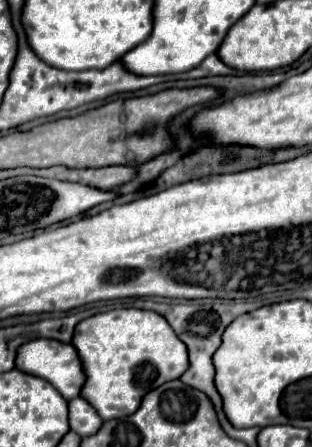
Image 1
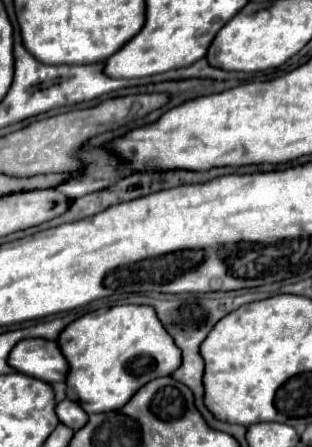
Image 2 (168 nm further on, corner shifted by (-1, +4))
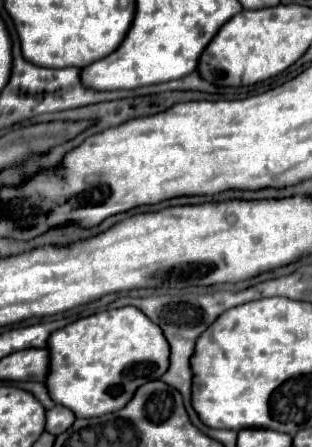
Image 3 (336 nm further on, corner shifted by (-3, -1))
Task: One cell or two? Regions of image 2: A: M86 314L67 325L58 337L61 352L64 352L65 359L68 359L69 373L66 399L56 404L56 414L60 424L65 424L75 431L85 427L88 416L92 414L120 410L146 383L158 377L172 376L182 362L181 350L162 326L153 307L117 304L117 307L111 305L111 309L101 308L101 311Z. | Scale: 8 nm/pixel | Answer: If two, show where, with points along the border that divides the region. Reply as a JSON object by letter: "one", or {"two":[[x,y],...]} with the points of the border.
{"A":{"two":[[66,398],[74,400],[88,415]]}}

